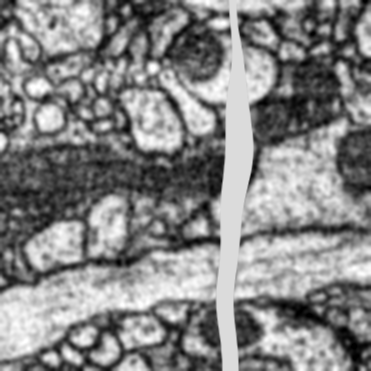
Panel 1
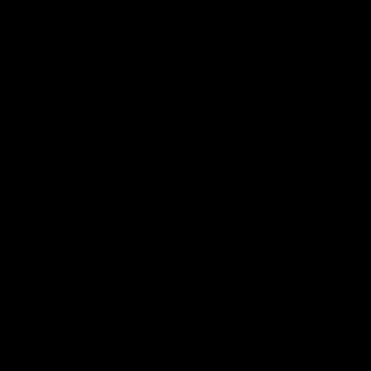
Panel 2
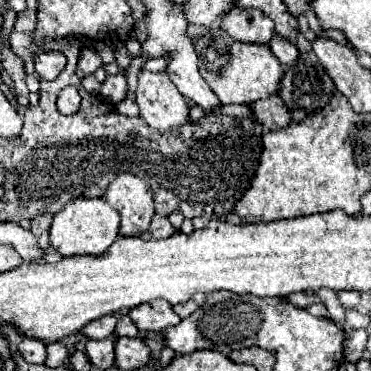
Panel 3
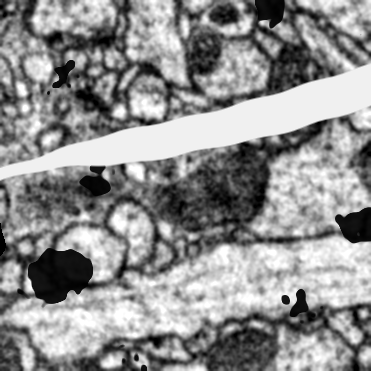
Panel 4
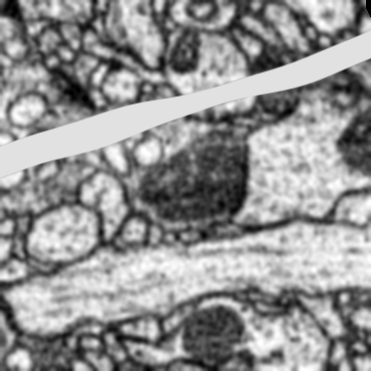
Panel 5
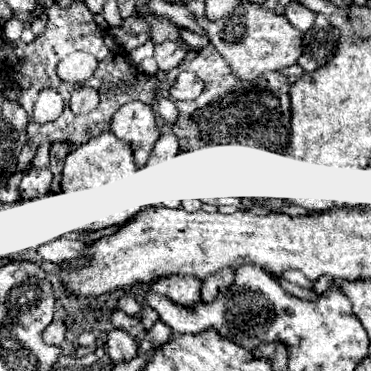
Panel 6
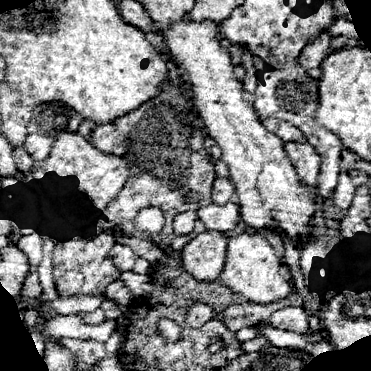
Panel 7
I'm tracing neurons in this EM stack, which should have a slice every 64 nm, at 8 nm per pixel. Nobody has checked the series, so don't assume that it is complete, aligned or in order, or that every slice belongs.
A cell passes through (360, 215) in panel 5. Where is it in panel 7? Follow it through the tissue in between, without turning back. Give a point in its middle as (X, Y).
(133, 11)

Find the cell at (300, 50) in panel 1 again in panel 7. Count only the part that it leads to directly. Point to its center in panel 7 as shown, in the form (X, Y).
(38, 146)

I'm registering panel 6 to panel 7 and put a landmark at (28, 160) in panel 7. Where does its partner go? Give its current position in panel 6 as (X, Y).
(293, 6)

